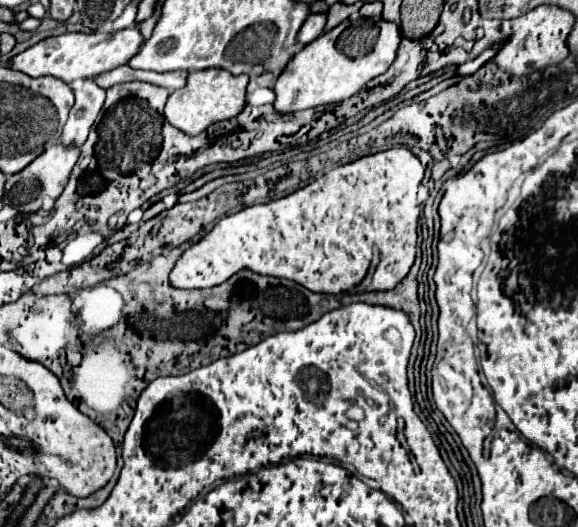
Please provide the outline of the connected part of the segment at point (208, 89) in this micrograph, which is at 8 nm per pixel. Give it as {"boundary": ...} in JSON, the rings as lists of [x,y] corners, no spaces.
{"boundary":[[[203,69],[189,73],[187,85],[171,93],[167,105],[165,105],[165,117],[167,121],[181,129],[187,135],[199,135],[209,125],[217,121],[231,119],[239,115],[245,107],[245,89],[247,89],[249,77],[247,75],[229,75],[229,71],[223,69]]]}

